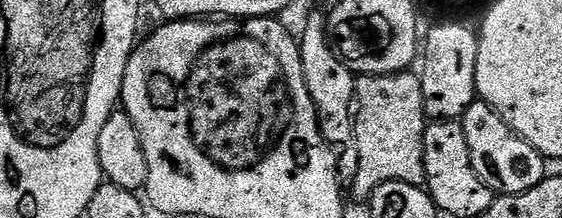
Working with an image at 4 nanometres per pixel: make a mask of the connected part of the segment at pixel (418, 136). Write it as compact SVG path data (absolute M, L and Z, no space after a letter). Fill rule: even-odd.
M362 74L356 80L354 121L358 144L358 176L350 184L350 194L371 199L373 192L387 182L424 186L424 97L420 75Z

